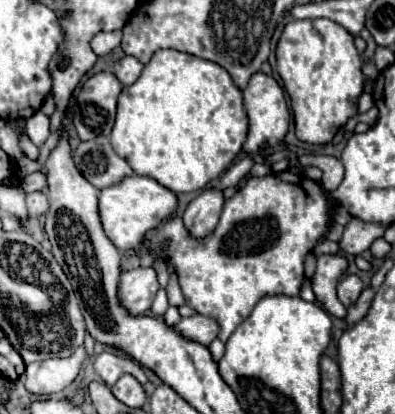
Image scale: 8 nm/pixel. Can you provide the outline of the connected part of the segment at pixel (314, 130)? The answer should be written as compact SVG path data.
M303 19L287 23L279 43L277 43L277 71L283 79L285 91L291 99L293 119L295 119L295 135L297 139L311 145L327 145L339 133L339 129L357 115L359 95L363 93L363 63L359 59L359 51L353 45L353 37L347 29L329 19Z

